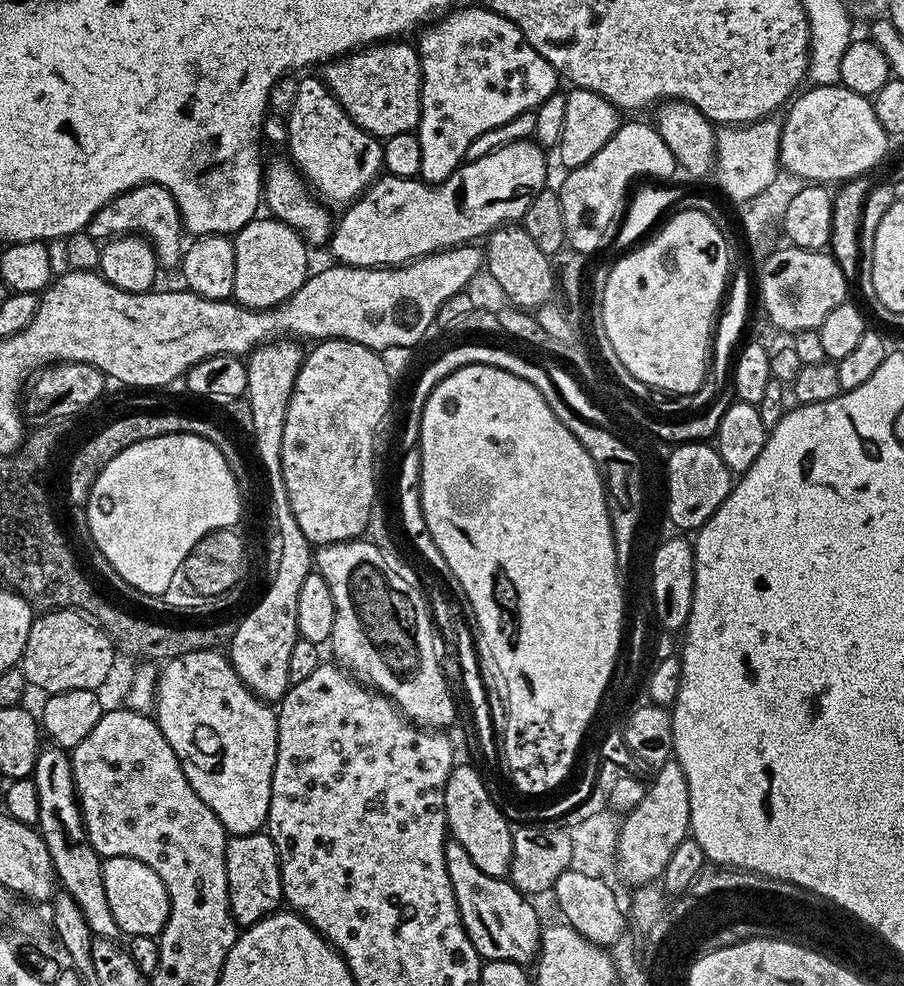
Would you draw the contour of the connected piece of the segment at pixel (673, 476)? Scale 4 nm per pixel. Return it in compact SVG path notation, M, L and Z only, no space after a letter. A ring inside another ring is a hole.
M700 441L681 444L671 449L672 454L666 465L666 477L670 480L670 493L672 497L672 518L682 524L690 526L697 531L704 524L706 518L715 510L712 506L716 500L731 492L734 478L725 463L720 458L720 453L708 443L705 448L700 448Z

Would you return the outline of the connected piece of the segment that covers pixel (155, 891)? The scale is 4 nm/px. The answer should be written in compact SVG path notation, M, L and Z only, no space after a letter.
M109 856L101 866L102 883L106 888L107 901L114 921L121 933L128 936L159 937L168 921L170 902L166 894L166 886L146 862L138 862L138 858L125 856Z

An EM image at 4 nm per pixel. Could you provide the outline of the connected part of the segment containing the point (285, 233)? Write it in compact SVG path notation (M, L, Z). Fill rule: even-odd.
M253 218L231 237L234 246L234 290L231 299L244 308L276 308L295 294L310 275L309 245L286 222Z

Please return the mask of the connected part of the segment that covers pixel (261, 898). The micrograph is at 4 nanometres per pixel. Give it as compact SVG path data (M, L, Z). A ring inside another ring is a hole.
M267 831L251 832L241 836L229 836L226 846L226 878L232 917L241 929L257 924L262 918L271 916L281 907L284 891L280 859L276 847Z

